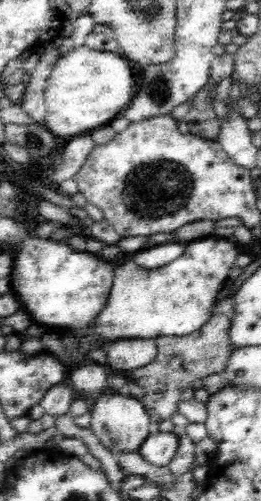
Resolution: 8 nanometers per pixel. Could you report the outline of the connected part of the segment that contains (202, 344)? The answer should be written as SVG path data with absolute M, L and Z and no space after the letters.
M226 297L220 301L210 320L196 332L182 336L154 337L156 358L150 364L146 364L146 367L136 368L127 373L129 379L145 390L142 402L150 415L150 434L156 434L159 431L158 424L168 420L177 411L178 396L190 387L192 382L226 371L230 354L235 349L230 347L230 340L227 338L227 328L234 312L232 300L232 297Z

